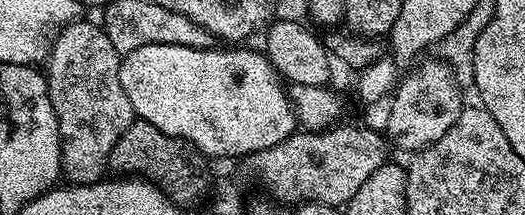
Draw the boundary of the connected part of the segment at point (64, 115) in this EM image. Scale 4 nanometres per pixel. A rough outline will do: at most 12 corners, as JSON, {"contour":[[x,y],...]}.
{"contour":[[78,20],[47,50],[66,183],[106,177],[135,115],[122,55]]}

